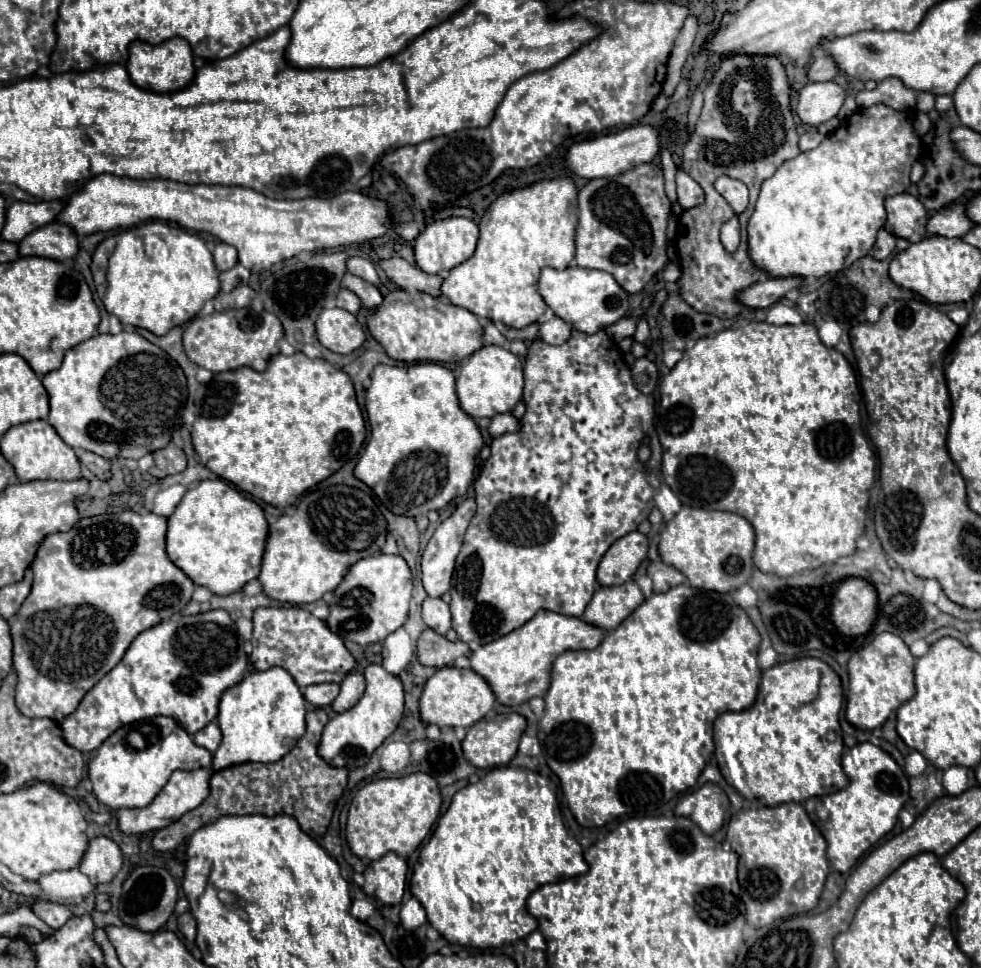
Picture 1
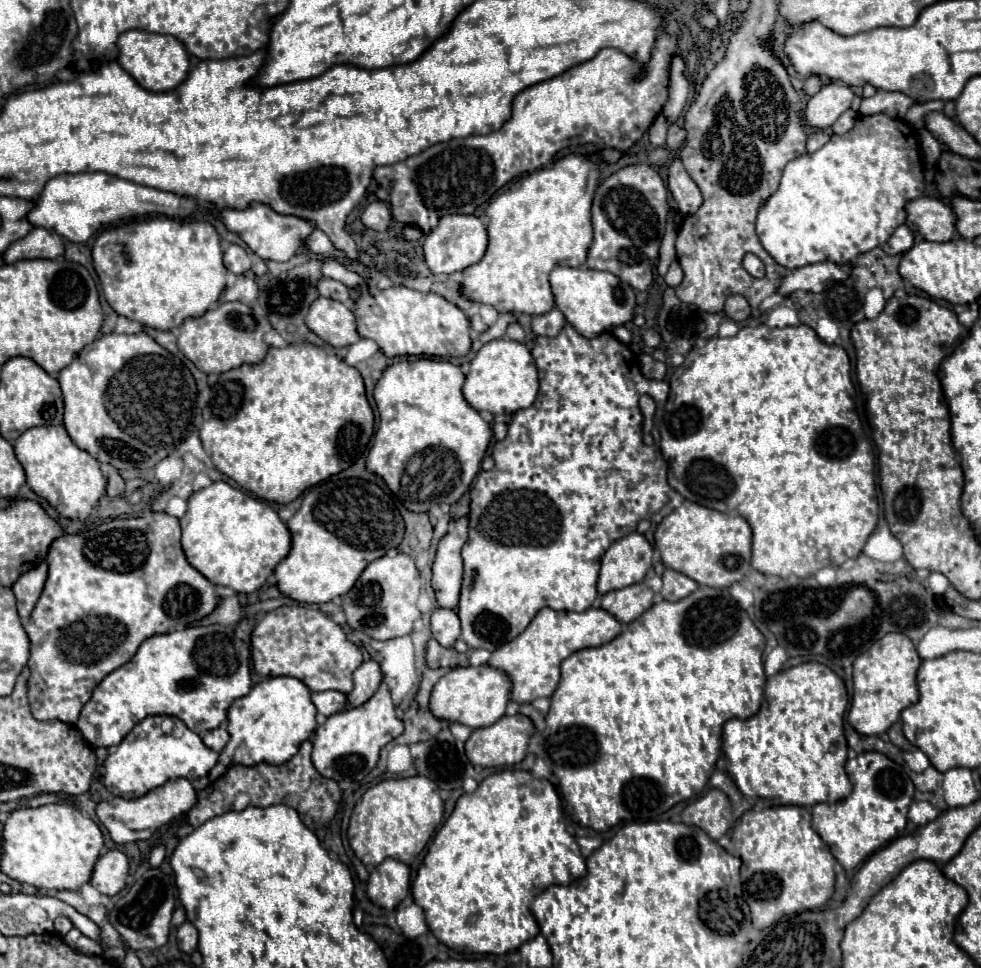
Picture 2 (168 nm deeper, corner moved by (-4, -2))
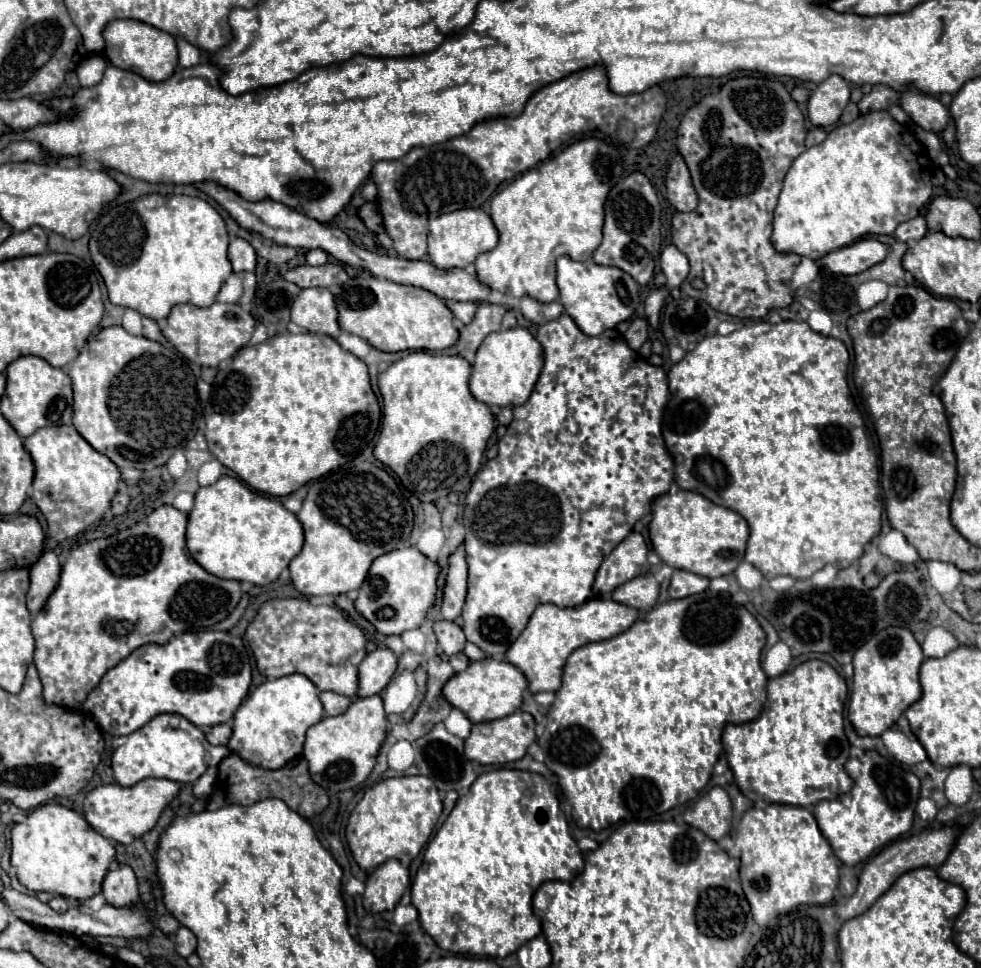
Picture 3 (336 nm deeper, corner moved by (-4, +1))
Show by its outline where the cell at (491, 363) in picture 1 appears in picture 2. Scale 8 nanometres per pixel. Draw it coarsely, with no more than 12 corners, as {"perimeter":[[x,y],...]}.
{"perimeter":[[510,338],[484,344],[462,392],[478,412],[530,408],[538,372]]}

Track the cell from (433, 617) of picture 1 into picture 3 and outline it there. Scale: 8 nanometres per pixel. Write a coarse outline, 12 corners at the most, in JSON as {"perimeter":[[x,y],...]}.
{"perimeter":[[434,623],[438,643],[446,655],[464,651],[466,637],[456,623]]}

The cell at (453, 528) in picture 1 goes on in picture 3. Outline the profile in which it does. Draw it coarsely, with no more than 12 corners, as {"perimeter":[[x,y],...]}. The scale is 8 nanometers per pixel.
{"perimeter":[[464,547],[450,555],[442,617],[462,615],[466,599]]}

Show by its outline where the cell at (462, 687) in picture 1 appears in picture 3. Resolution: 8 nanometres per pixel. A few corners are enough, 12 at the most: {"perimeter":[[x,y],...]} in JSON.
{"perimeter":[[486,657],[454,675],[444,697],[472,723],[514,713],[528,681]]}

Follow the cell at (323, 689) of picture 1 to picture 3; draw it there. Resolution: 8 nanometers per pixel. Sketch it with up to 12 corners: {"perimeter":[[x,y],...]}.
{"perimeter":[[322,691],[326,715],[340,715],[352,703],[334,691]]}

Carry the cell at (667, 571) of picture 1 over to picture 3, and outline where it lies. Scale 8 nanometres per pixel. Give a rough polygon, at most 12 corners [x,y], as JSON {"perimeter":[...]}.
{"perimeter":[[676,569],[668,593],[670,599],[706,591],[706,577]]}

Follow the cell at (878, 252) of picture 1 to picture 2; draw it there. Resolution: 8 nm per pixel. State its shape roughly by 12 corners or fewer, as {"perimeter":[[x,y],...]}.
{"perimeter":[[900,226],[882,246],[890,256],[910,250],[914,234]]}

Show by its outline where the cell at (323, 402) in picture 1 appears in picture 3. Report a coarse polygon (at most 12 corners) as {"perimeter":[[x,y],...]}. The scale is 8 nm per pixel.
{"perimeter":[[284,333],[218,365],[210,453],[290,495],[374,439],[366,363]]}

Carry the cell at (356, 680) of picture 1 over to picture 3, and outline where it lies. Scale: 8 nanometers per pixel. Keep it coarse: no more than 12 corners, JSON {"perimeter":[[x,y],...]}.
{"perimeter":[[378,647],[360,663],[358,697],[378,695],[398,669],[398,657]]}

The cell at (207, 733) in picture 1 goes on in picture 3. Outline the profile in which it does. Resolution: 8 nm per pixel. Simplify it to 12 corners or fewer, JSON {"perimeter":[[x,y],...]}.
{"perimeter":[[232,723],[202,727],[208,743],[226,745]]}

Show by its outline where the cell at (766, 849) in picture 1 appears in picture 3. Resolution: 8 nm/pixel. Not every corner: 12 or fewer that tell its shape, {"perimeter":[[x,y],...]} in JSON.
{"perimeter":[[810,809],[738,825],[754,921],[828,905],[838,859]]}

